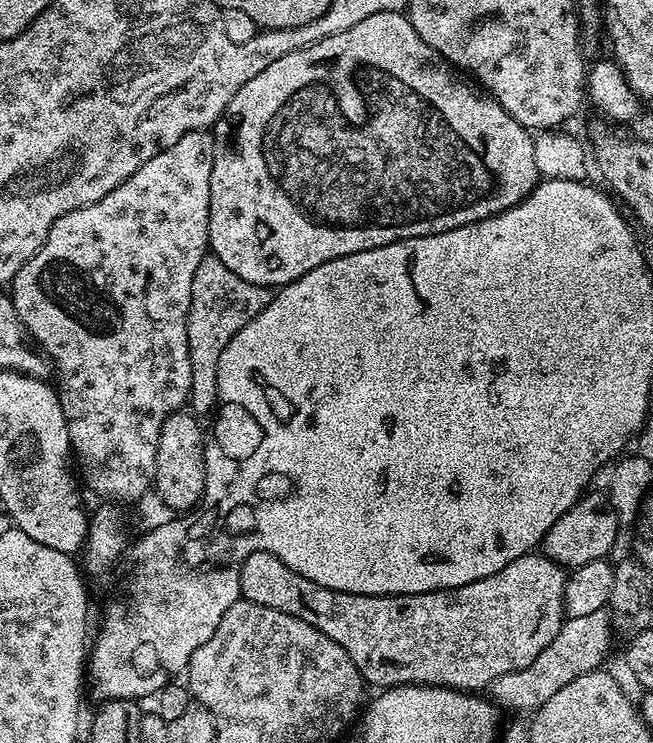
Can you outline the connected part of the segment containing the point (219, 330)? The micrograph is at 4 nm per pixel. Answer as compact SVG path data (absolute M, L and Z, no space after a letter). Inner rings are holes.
M206 254L194 270L194 282L190 282L190 310L188 311L188 349L190 350L190 394L187 407L197 417L211 413L218 404L218 358L222 350L271 302L273 289L262 284L246 282L229 270L217 256Z

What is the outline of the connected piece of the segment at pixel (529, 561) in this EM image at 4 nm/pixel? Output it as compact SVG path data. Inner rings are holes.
M269 552L250 554L246 559L239 561L238 571L240 574L240 594L243 599L254 602L258 606L270 606L270 610L282 610L282 614L290 614L294 618L306 622L306 626L314 626L314 630L326 634L326 638L330 638L330 642L338 642L338 646L342 646L342 650L346 650L346 654L350 654L350 662L354 662L354 666L360 672L365 685L372 687L373 684L376 690L397 688L403 684L433 684L436 688L457 688L460 692L479 693L493 685L503 675L521 671L530 662L534 662L534 658L541 654L546 646L550 645L551 639L558 634L559 628L562 627L566 619L564 610L565 569L554 561L548 560L542 554L529 554L518 558L514 562L510 562L510 566L502 566L502 570L498 570L498 574L478 578L478 582L470 582L466 586L443 588L422 594L406 594L405 596L367 596L366 594L350 594L349 592L330 590L326 586L318 586L318 582L310 582L310 578L302 578L302 574L290 570L290 566L286 566L286 562L282 562L282 558L274 558L274 554Z

